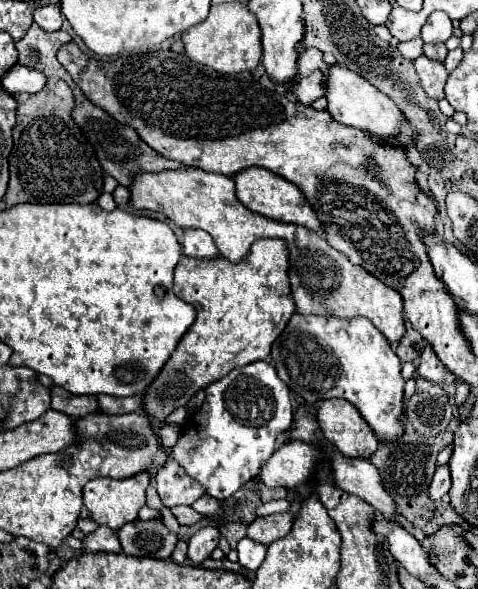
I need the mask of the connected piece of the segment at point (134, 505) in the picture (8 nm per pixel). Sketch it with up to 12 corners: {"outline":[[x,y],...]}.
{"outline":[[150,471],[96,477],[84,505],[100,525],[120,529],[146,503]]}

